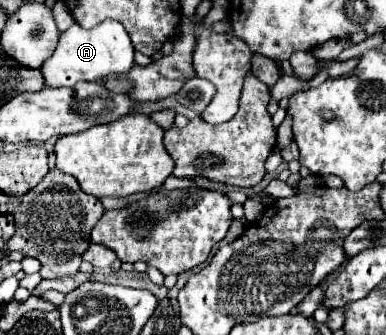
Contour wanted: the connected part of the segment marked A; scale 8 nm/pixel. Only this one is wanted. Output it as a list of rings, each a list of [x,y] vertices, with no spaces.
[[[107,20],[91,30],[73,24],[59,36],[59,44],[51,58],[47,58],[41,66],[41,74],[45,78],[45,86],[73,86],[79,80],[99,80],[109,74],[127,74],[133,66],[133,44],[127,36],[127,30],[115,22]]]

